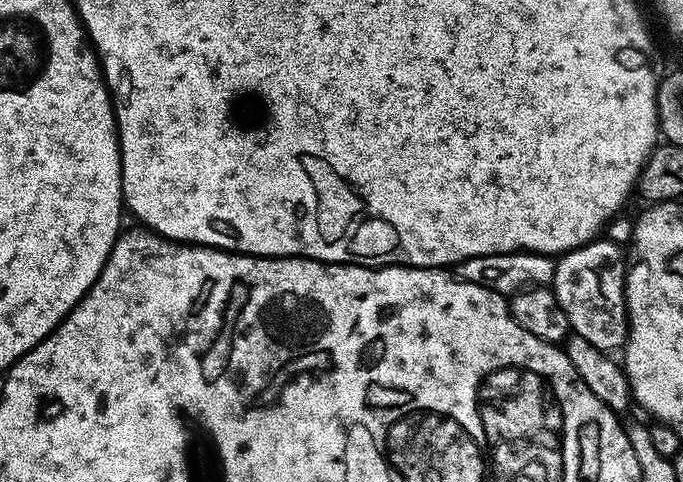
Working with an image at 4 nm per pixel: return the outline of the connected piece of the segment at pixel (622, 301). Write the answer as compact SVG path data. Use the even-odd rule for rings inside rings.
M597 238L581 248L565 252L555 261L556 273L552 275L550 288L555 292L558 302L566 312L571 331L586 338L590 345L607 354L623 349L628 342L628 303L624 297L624 278L626 275L626 256L616 244Z

